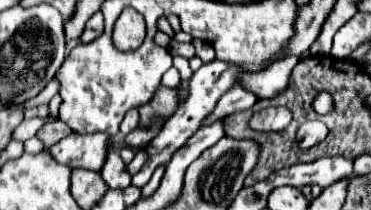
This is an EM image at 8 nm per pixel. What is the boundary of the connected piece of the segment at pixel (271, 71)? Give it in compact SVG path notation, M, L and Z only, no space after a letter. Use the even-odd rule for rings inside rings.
M288 56L266 68L266 72L258 72L258 74L246 72L238 76L238 80L242 80L246 88L250 88L256 94L256 98L270 98L282 92L282 88L286 88L294 64L298 64L298 56Z

